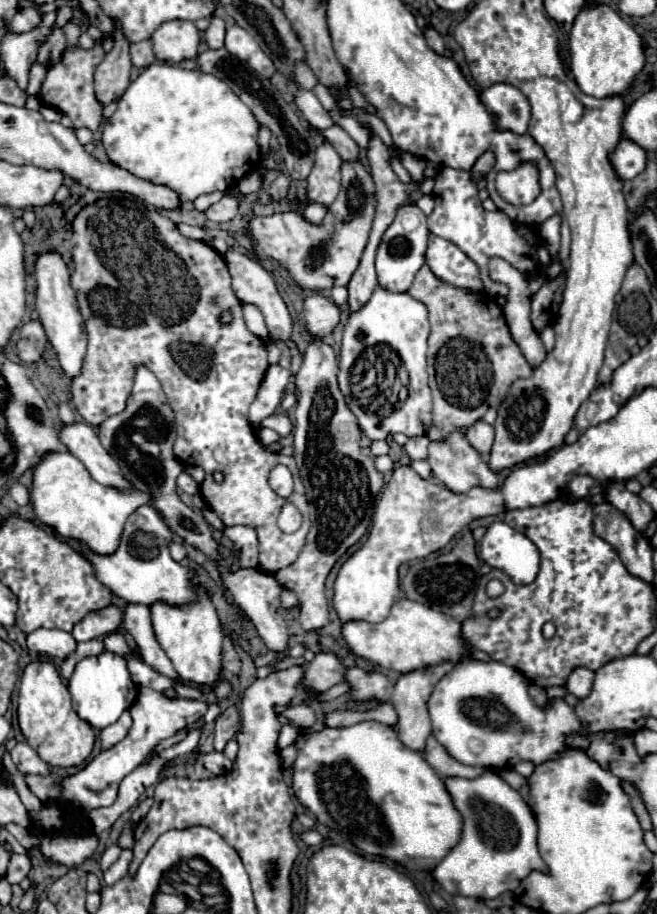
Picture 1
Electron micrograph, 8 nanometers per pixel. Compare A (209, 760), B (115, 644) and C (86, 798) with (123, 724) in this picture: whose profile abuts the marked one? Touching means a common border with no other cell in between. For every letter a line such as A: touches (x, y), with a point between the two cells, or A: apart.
A: apart
B: apart
C: touches (126, 733)

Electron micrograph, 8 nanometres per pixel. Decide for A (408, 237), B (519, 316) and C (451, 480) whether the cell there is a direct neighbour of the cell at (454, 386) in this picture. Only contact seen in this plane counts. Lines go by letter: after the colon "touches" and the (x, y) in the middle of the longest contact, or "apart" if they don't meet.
A: touches (415, 276)
B: touches (514, 339)
C: touches (448, 435)

